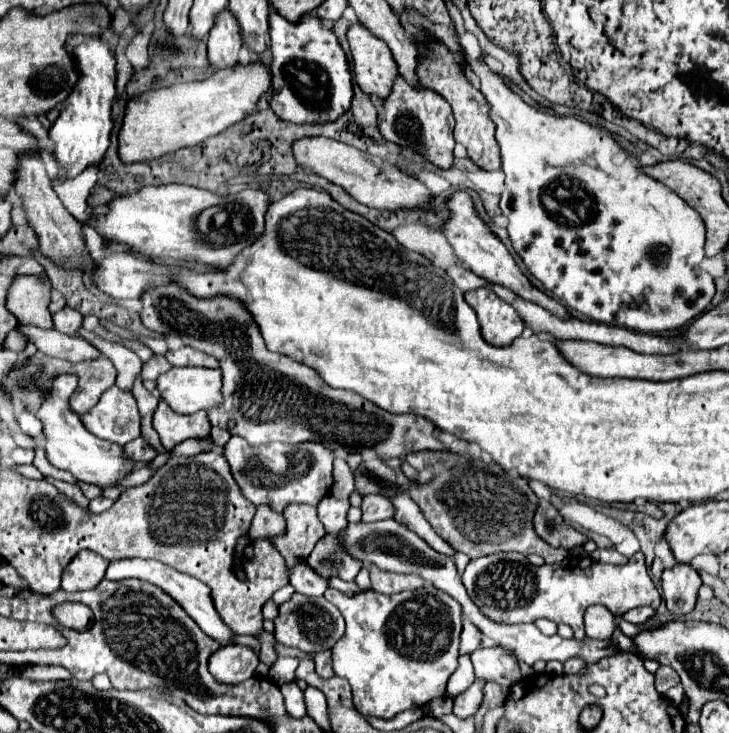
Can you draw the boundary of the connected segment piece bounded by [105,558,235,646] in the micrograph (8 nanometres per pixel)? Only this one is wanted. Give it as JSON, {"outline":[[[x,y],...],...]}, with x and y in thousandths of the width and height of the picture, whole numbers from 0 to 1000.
{"outline":[[[180,761],[180,764],[158,764],[158,767],[150,767],[147,772],[147,783],[144,789],[150,791],[169,791],[169,789],[191,789],[191,791],[202,791],[218,802],[224,802],[232,813],[237,813],[248,829],[292,870],[298,873],[303,881],[311,881],[311,879],[322,879],[320,876],[320,868],[322,862],[303,846],[303,840],[298,838],[295,827],[292,827],[292,816],[289,816],[289,802],[281,799],[278,794],[270,794],[265,786],[257,786],[257,783],[248,783],[215,764],[193,764],[193,761]]]}

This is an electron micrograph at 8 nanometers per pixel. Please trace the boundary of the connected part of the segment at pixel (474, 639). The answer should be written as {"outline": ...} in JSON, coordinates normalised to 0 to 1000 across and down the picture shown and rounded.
{"outline":[[[638,849],[635,851],[635,862],[632,862],[632,881],[630,881],[630,892],[646,892],[660,881],[660,859],[649,851],[649,849]]]}

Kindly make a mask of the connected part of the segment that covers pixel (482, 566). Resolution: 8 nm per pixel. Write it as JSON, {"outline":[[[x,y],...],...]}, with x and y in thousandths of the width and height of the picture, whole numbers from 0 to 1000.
{"outline":[[[682,753],[646,764],[632,791],[643,816],[671,846],[687,851],[720,851],[734,849],[737,843],[750,843],[761,851],[781,851],[791,873],[802,868],[800,838],[813,824],[830,827],[841,840],[855,840],[866,829],[904,829],[907,824],[907,813],[888,783],[885,759],[879,753],[866,759],[857,772],[835,772],[791,759],[781,759],[767,769],[731,772],[717,756],[709,753],[695,753],[693,772],[693,756]]]}

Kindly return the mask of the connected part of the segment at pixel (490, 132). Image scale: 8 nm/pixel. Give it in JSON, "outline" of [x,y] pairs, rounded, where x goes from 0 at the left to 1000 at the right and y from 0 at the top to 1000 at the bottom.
{"outline":[[[583,65],[575,68],[578,68],[578,87],[572,93],[572,101],[578,104],[578,117],[605,128],[619,142],[624,161],[624,191],[641,202],[643,216],[660,232],[671,232],[671,235],[684,232],[687,229],[684,196],[679,191],[679,169],[671,161],[671,142],[665,131],[643,109],[638,109],[638,104],[632,104],[627,93],[621,93],[621,76],[610,76],[610,71],[605,71],[599,82],[588,82],[588,71],[583,71]]]}

